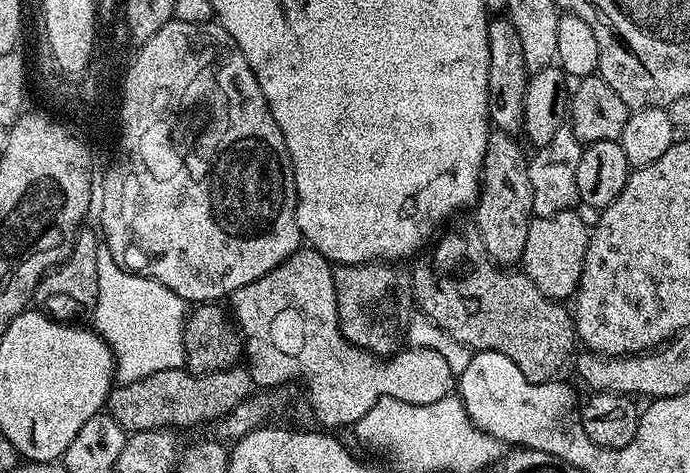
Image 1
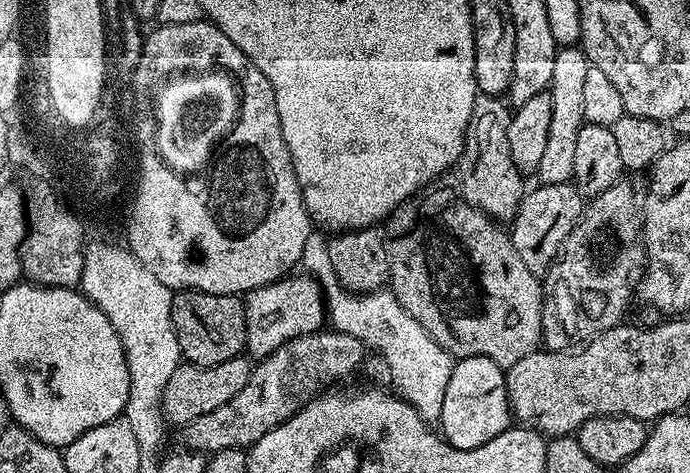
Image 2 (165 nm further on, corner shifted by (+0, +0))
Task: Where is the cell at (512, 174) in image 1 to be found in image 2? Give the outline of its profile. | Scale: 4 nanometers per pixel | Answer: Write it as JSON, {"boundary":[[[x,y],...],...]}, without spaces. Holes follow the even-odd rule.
{"boundary":[[[477,95],[472,110],[472,121],[464,139],[464,153],[460,155],[460,192],[463,203],[485,212],[491,220],[511,222],[515,220],[520,203],[526,195],[525,177],[514,166],[510,154],[508,127],[512,121],[509,109],[504,109],[505,101],[495,96]]]}

